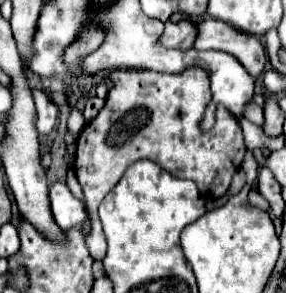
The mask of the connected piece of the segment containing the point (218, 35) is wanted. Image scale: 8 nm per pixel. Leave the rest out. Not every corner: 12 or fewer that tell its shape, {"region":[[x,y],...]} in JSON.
{"region":[[212,19],[200,21],[196,49],[234,55],[252,77],[264,71],[258,37]]}

